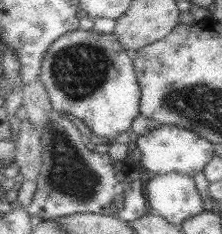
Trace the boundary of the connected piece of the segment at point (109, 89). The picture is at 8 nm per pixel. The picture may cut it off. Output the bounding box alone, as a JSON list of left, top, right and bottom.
[40,29,142,142]

